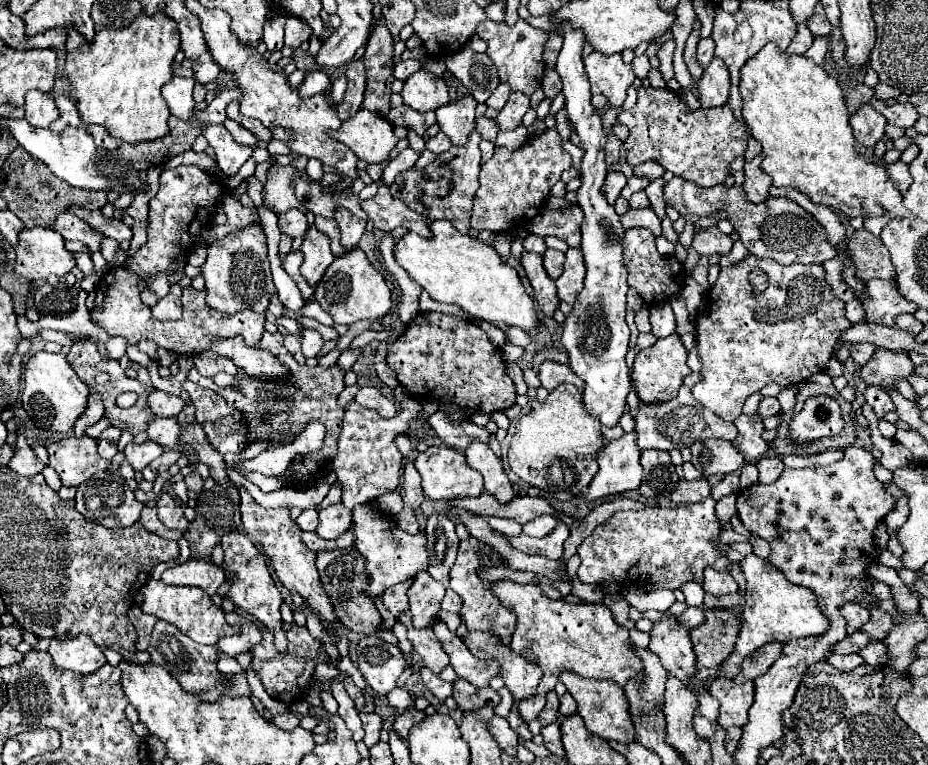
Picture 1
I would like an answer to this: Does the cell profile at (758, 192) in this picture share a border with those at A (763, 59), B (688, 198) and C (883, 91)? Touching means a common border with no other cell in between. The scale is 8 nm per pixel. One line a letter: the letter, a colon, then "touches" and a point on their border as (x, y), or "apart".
A: touches (765, 172)
B: touches (750, 200)
C: apart

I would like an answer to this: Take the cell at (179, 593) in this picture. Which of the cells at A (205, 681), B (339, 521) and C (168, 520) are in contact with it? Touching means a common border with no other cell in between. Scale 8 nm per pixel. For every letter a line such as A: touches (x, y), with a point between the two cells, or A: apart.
A: touches (184, 633)
B: apart
C: apart

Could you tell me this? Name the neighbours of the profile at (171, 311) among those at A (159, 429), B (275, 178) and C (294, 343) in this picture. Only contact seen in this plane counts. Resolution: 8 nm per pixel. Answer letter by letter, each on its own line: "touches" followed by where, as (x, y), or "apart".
A: apart
B: apart
C: apart

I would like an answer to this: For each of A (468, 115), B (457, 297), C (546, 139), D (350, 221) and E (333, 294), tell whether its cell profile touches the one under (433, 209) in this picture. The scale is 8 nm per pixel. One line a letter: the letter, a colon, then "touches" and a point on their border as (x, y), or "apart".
A: touches (466, 141)
B: touches (451, 223)
C: touches (474, 197)
D: apart
E: apart

